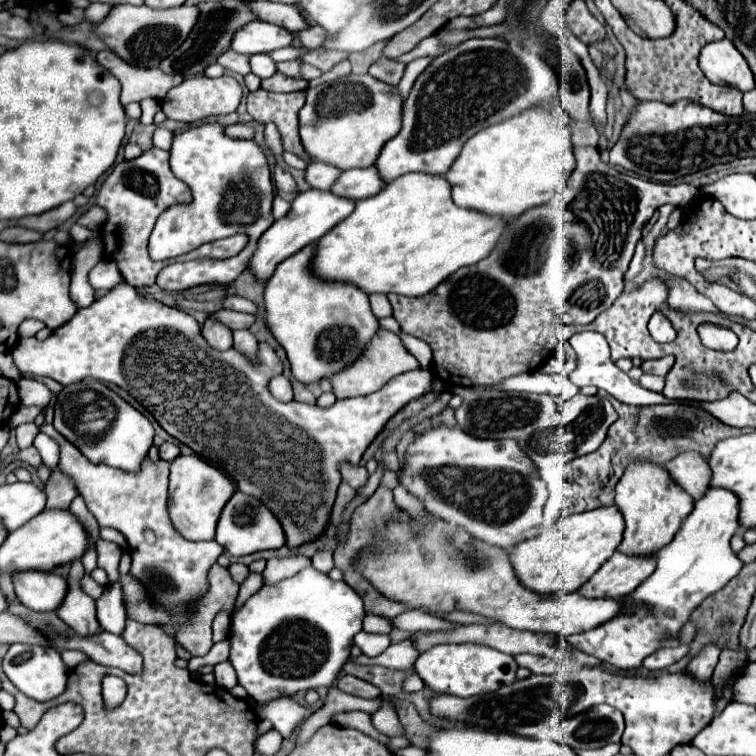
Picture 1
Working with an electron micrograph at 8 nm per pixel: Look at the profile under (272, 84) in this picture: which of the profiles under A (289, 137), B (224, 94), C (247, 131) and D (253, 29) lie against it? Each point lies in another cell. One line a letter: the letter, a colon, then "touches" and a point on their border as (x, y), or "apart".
A: touches (281, 92)
B: apart
C: apart
D: apart

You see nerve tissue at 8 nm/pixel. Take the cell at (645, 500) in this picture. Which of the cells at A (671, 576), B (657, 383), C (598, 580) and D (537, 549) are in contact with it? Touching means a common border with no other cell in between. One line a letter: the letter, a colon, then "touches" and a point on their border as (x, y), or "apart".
A: touches (678, 530)
B: apart
C: touches (634, 556)
D: touches (623, 524)

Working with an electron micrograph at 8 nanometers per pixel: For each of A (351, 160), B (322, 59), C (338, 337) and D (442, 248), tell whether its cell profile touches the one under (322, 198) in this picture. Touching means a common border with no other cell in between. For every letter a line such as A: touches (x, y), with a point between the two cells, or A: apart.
A: apart
B: apart
C: touches (285, 259)
D: touches (336, 224)

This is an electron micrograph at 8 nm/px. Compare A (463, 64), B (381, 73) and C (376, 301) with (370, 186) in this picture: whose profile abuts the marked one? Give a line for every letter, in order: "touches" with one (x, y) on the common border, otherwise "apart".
A: touches (378, 174)
B: apart
C: apart

